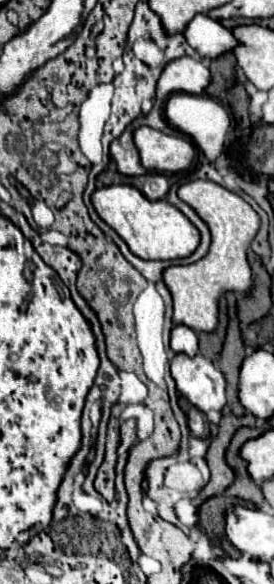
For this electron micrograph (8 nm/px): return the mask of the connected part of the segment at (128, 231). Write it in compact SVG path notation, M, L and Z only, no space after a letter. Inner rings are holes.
M110 185L100 187L92 193L92 205L98 217L110 225L130 247L130 251L142 259L178 259L188 257L198 241L198 229L166 199L148 201L136 187L132 185Z

